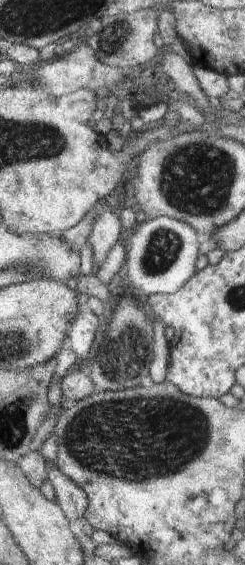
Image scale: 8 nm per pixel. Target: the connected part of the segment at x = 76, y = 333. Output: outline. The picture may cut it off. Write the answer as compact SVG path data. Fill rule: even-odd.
M86 306L81 308L69 328L66 347L73 350L76 358L85 360L89 354L89 348L95 340L95 332L99 328L99 317Z

